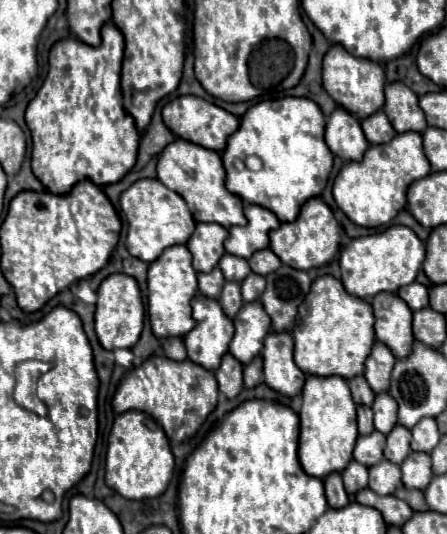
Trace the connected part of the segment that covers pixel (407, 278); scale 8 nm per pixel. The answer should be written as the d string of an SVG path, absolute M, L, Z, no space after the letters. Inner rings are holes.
M390 226L384 232L354 238L340 254L340 270L344 288L358 298L372 298L378 292L396 292L412 284L424 262L424 244L406 226Z

